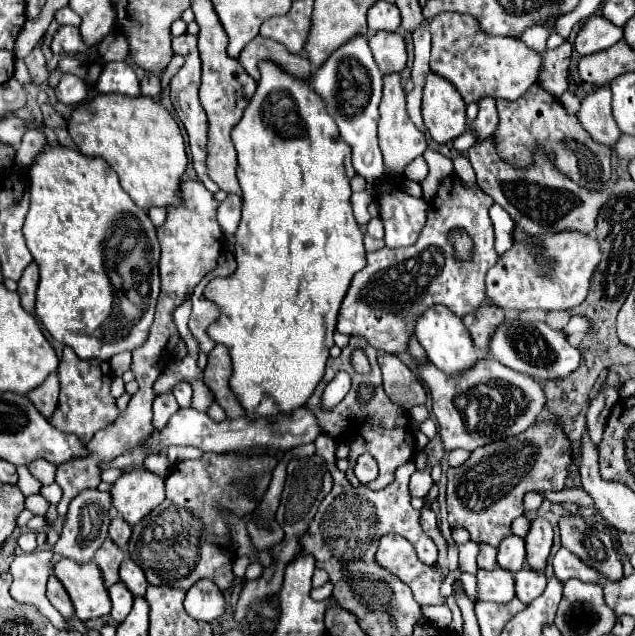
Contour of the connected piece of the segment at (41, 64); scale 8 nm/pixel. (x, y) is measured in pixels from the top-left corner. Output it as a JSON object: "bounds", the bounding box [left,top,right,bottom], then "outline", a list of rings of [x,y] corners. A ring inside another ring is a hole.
{"bounds":[24,43,48,83],"outline":[[[40,43],[34,47],[34,51],[24,59],[30,73],[34,73],[34,79],[36,83],[42,83],[48,79],[48,71],[46,71],[46,59],[44,59],[44,53],[42,53],[42,47]]]}

